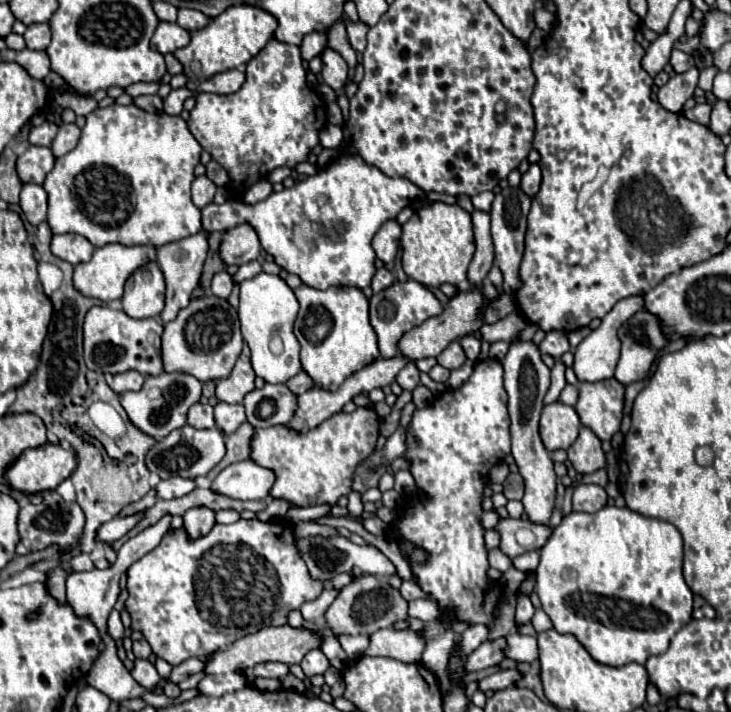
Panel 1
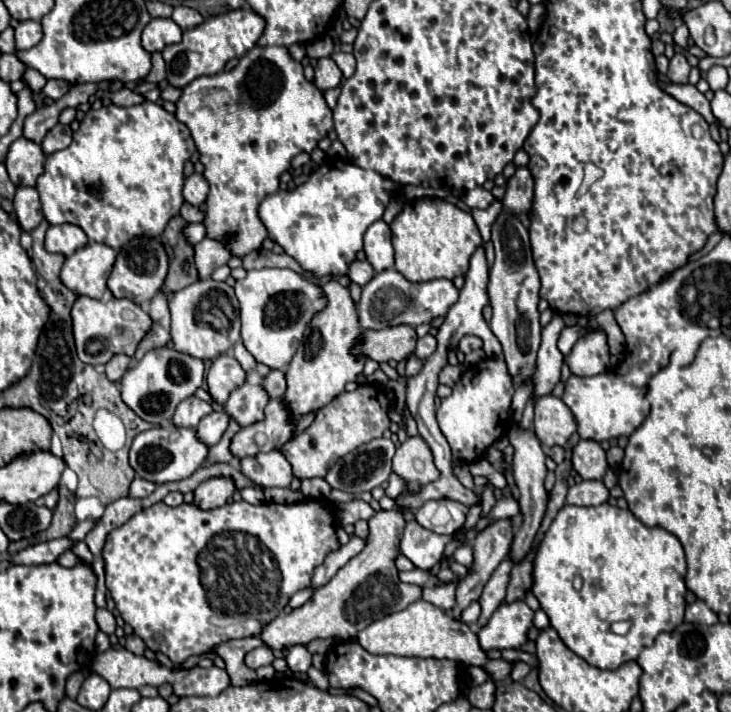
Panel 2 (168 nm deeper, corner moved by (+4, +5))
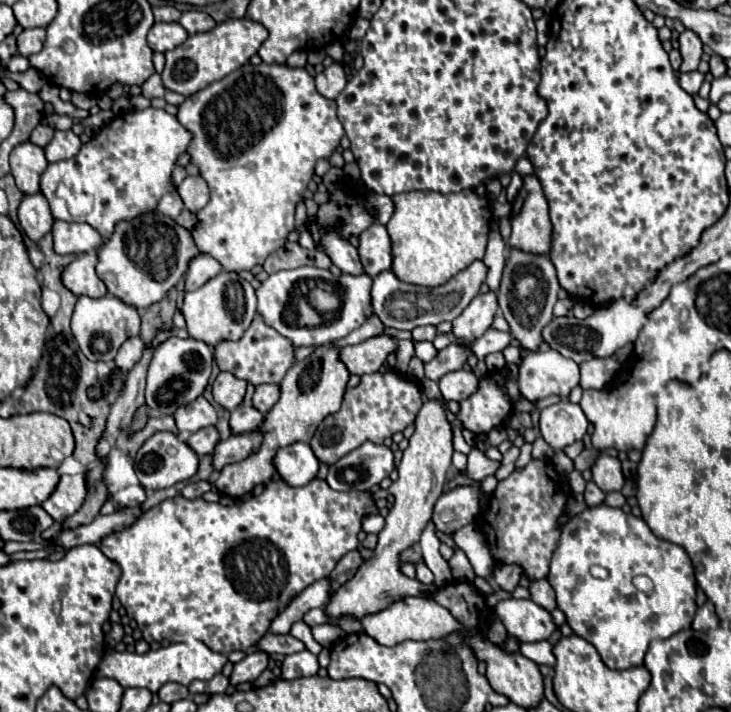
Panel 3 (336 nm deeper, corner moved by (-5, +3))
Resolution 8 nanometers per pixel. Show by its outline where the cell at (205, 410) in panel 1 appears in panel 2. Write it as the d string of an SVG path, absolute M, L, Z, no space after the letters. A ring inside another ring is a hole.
M189 397L177 405L175 415L173 415L173 425L175 427L195 427L211 411L213 409L209 403L197 399L197 397Z

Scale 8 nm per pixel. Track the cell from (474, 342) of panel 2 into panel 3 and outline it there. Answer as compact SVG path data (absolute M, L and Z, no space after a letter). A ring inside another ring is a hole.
M494 327L488 329L480 339L476 339L476 343L472 343L472 353L478 357L478 371L484 375L486 373L486 365L484 365L484 357L488 353L494 353L494 351L502 351L508 343L510 343L512 335L510 333L502 333L502 331L496 331Z

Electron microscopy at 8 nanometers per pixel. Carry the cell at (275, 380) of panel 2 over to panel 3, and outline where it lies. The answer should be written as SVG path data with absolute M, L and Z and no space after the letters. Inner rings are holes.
M264 383L264 385L256 387L252 403L258 411L262 411L266 415L278 403L278 399L280 399L280 385L278 383Z

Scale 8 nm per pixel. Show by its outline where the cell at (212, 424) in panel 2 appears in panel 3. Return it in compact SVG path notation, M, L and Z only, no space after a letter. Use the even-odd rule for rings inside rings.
M210 425L210 427L204 427L204 429L196 431L196 433L192 433L192 435L186 439L186 443L188 443L198 455L212 455L214 449L216 449L216 445L220 443L220 433L218 433L218 429L216 429L214 425Z

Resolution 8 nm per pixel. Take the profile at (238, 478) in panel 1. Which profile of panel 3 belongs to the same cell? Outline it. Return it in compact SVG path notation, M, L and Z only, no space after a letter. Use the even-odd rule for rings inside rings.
M292 443L288 447L280 447L272 459L276 473L290 487L308 485L320 467L320 461L312 453L308 443Z

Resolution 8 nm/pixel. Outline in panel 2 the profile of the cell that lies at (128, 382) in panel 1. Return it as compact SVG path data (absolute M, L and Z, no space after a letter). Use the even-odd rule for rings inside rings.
M119 353L119 355L111 357L111 361L107 361L107 365L105 365L105 375L107 375L111 381L119 381L119 379L125 375L125 371L129 369L129 363L131 363L131 359L129 359L125 353Z

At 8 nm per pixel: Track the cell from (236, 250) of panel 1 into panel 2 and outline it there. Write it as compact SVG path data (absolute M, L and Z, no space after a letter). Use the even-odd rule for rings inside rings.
M205 237L201 243L197 243L193 247L193 251L195 251L195 267L199 273L199 279L211 277L211 273L217 267L225 265L231 259L231 253L219 241L213 241L209 237Z

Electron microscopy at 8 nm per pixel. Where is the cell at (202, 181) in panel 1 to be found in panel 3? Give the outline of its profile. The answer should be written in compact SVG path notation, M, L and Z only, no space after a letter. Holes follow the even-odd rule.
M186 177L176 189L178 189L178 195L182 197L186 209L194 211L194 213L204 209L210 199L210 189L202 177Z

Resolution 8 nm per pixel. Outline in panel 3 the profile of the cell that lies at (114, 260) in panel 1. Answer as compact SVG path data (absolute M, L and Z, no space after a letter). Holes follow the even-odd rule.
M96 251L78 254L64 269L64 285L78 297L80 295L104 297L108 289L104 281L96 275L96 263L98 263Z

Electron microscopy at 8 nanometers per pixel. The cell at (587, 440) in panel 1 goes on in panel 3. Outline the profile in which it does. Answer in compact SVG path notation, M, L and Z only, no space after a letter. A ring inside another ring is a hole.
M600 453L596 463L592 465L592 481L604 491L620 491L624 485L624 475L620 469L620 461L606 453Z

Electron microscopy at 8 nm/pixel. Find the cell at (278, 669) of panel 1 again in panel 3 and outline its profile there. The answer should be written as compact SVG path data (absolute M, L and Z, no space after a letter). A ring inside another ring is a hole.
M256 651L256 653L248 653L240 663L234 665L234 671L230 675L230 683L238 685L238 683L252 683L256 681L256 677L268 667L268 653Z

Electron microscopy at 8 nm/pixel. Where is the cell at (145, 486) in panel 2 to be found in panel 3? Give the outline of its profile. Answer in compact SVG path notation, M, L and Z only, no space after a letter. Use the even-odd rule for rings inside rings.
M140 483L138 485L128 485L128 487L124 487L116 493L116 501L122 507L138 507L140 503L146 501L146 491Z

